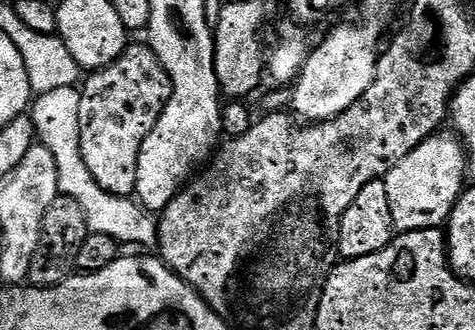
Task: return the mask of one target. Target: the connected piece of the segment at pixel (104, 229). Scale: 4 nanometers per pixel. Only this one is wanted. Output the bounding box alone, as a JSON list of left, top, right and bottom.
[31,87,157,247]

